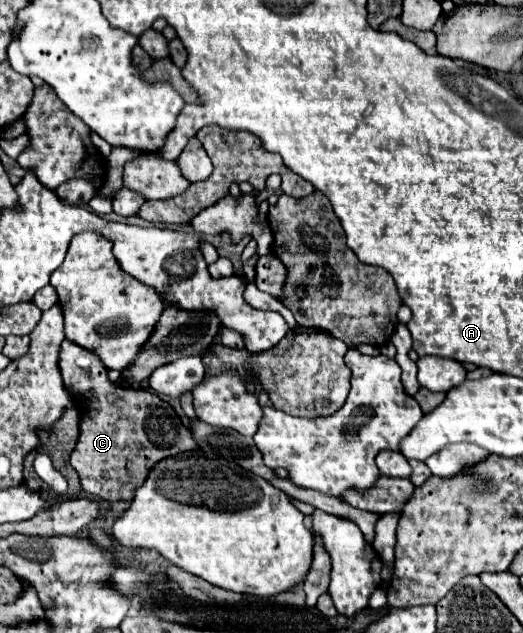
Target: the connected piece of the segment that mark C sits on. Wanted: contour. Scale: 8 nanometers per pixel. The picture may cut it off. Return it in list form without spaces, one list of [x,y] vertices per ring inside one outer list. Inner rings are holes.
[[[66,339],[60,347],[58,367],[62,371],[64,387],[68,389],[76,409],[80,411],[80,437],[74,451],[70,453],[70,465],[76,469],[80,485],[86,493],[94,493],[94,497],[100,497],[104,501],[132,501],[136,489],[144,485],[150,469],[158,461],[184,451],[194,451],[198,447],[168,403],[144,389],[134,391],[114,385],[108,379],[108,370],[100,365],[100,359],[94,353],[88,353],[88,349],[80,349],[80,345]]]

